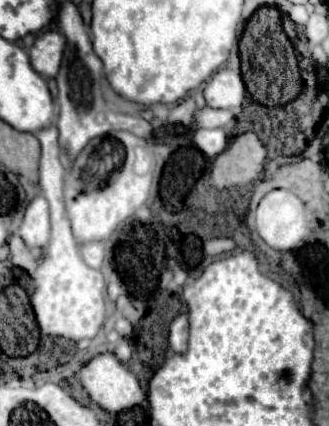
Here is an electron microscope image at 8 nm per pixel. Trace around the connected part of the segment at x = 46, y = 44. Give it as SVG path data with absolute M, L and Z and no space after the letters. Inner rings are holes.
M51 29L41 33L29 53L31 65L35 65L35 71L41 73L43 77L55 77L61 67L65 45L67 41L61 31Z

